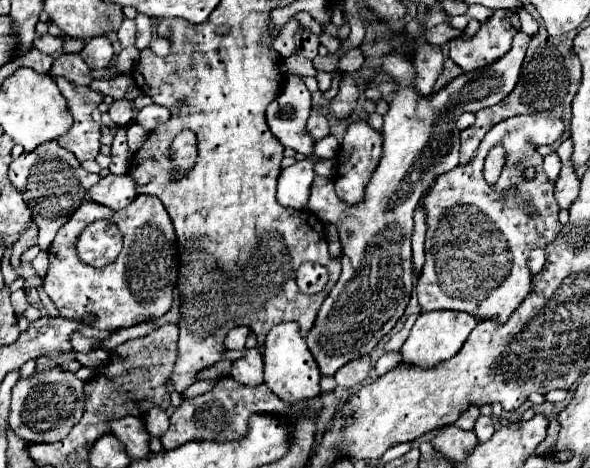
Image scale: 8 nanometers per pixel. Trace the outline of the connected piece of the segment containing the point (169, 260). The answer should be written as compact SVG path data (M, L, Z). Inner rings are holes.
M138 195L134 199L134 203L130 203L126 209L120 209L120 211L112 211L108 207L102 207L102 205L90 203L90 201L82 203L76 209L76 213L66 221L66 225L60 227L54 243L48 249L48 257L50 257L50 269L44 279L44 289L46 289L48 297L54 301L60 317L86 321L88 325L92 325L100 331L116 331L122 327L132 327L132 325L144 323L148 319L158 319L172 307L172 301L174 301L172 291L174 291L176 279L178 279L178 265L176 265L178 263L178 247L176 247L176 233L172 227L172 219L158 197ZM96 219L114 219L114 223L120 227L120 233L124 239L124 247L122 247L118 259L114 263L106 265L104 269L88 267L76 255L77 238L84 227L88 227L88 223L92 223Z

